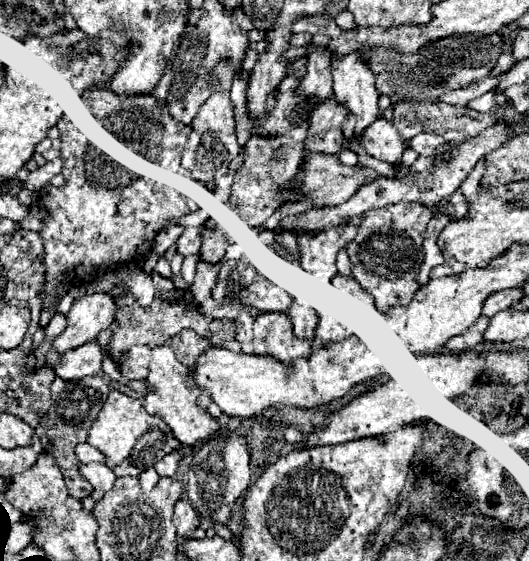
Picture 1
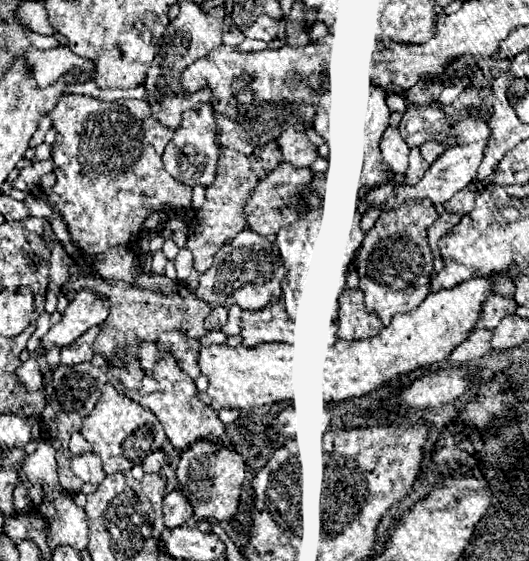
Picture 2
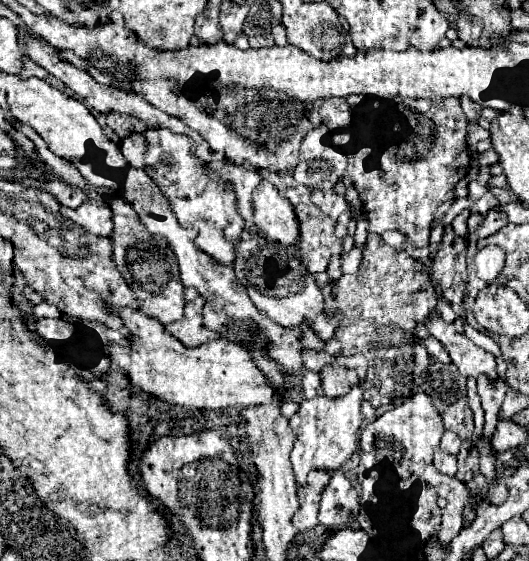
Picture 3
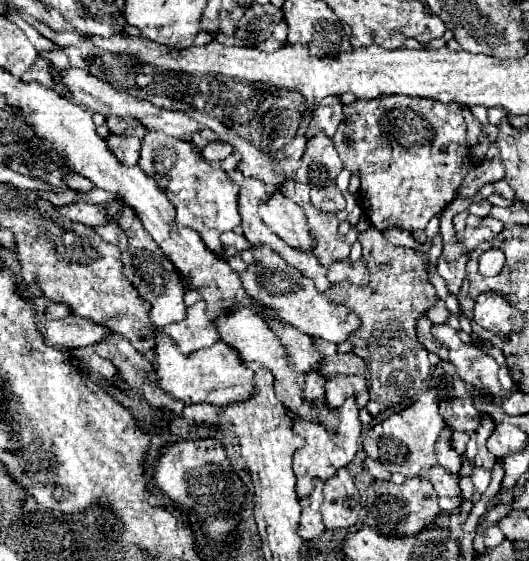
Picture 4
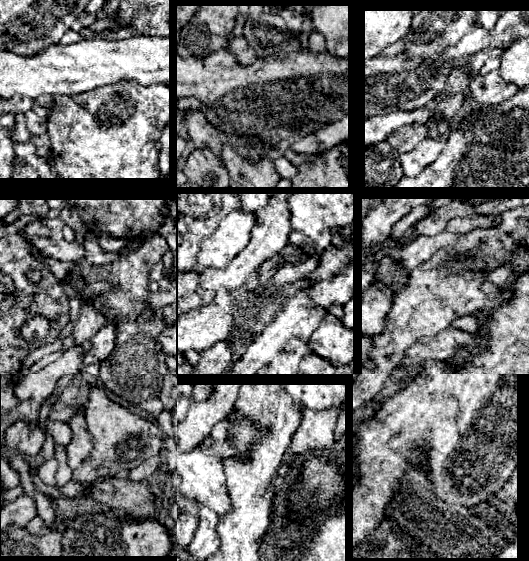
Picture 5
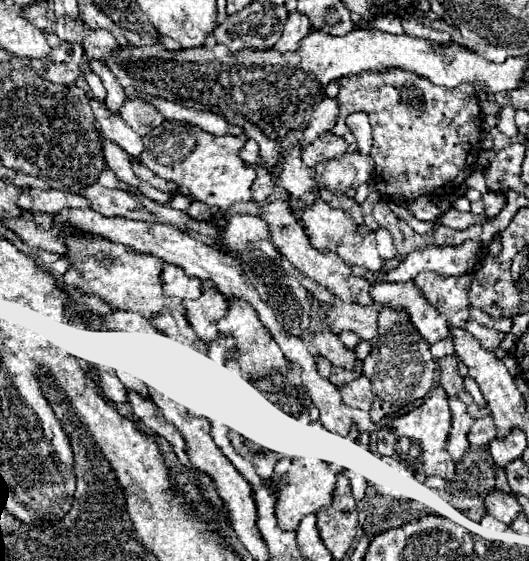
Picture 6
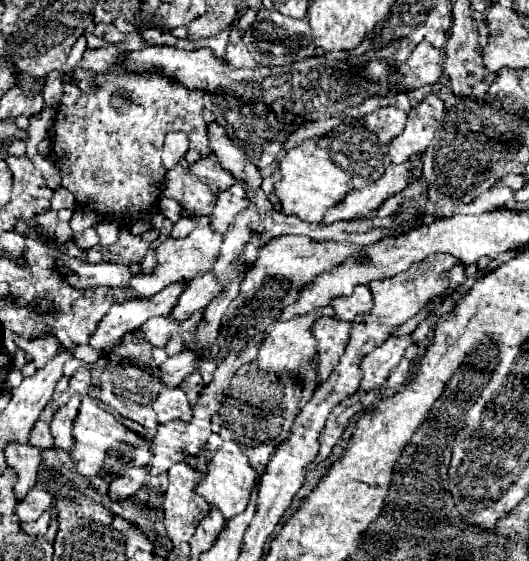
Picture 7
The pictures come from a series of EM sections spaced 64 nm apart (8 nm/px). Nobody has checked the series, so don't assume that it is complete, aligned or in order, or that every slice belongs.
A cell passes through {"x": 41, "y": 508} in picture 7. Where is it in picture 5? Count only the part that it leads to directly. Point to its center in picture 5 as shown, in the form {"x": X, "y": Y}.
{"x": 18, "y": 513}

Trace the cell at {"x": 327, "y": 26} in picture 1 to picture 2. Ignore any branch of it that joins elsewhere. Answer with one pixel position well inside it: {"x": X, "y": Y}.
{"x": 265, "y": 29}

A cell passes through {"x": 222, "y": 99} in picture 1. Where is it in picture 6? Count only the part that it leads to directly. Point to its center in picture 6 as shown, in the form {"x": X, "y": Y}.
{"x": 327, "y": 147}

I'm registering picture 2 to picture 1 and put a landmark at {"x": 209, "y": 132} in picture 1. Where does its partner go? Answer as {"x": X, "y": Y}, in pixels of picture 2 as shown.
{"x": 189, "y": 136}

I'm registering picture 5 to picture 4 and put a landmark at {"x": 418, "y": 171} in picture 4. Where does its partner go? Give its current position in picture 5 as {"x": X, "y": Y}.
{"x": 102, "y": 161}

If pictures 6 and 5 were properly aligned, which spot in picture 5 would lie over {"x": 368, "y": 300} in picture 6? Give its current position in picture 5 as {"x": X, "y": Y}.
{"x": 163, "y": 323}

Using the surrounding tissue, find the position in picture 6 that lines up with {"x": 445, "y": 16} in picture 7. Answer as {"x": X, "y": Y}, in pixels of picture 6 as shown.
{"x": 87, "y": 5}

